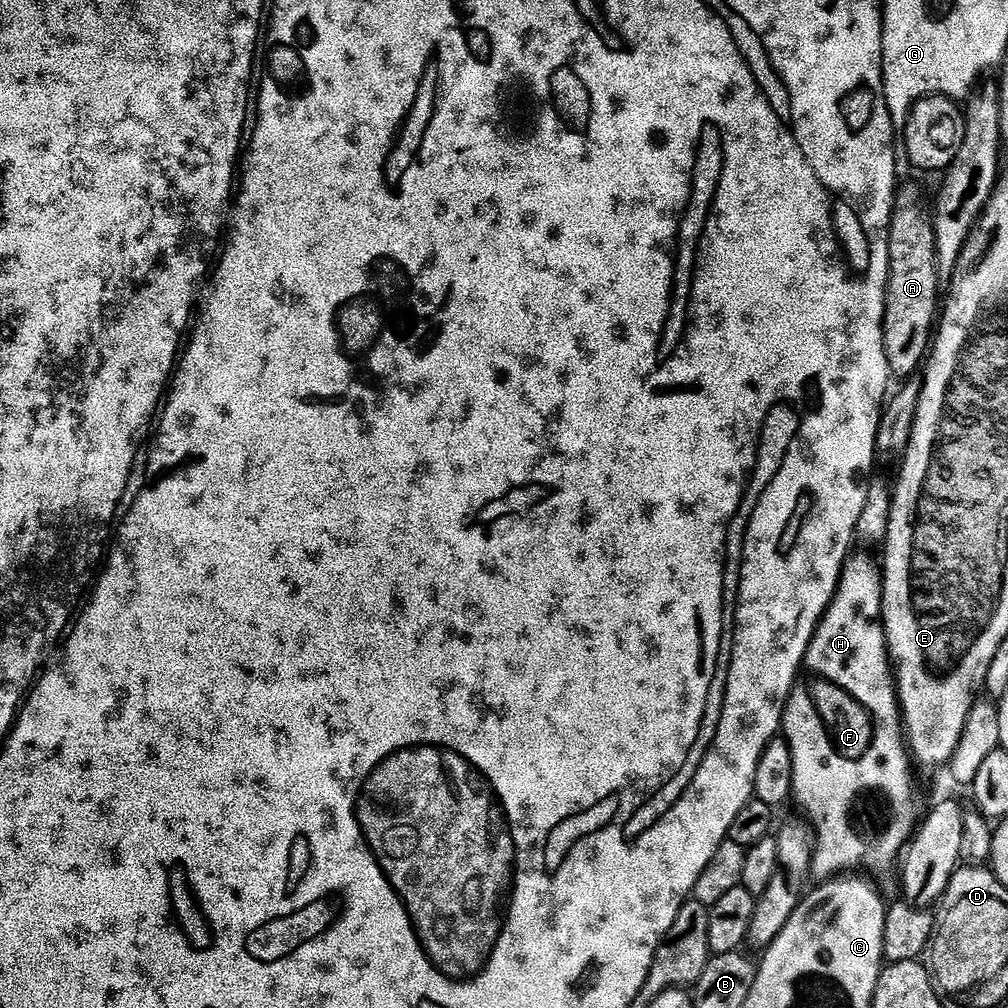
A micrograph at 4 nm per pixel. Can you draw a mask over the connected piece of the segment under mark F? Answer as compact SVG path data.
M817 671L808 672L799 681L796 690L813 703L813 711L817 712L825 739L828 740L829 752L837 756L843 765L863 762L876 739L874 714L866 710L854 694L836 682L830 682L830 678L823 677Z

